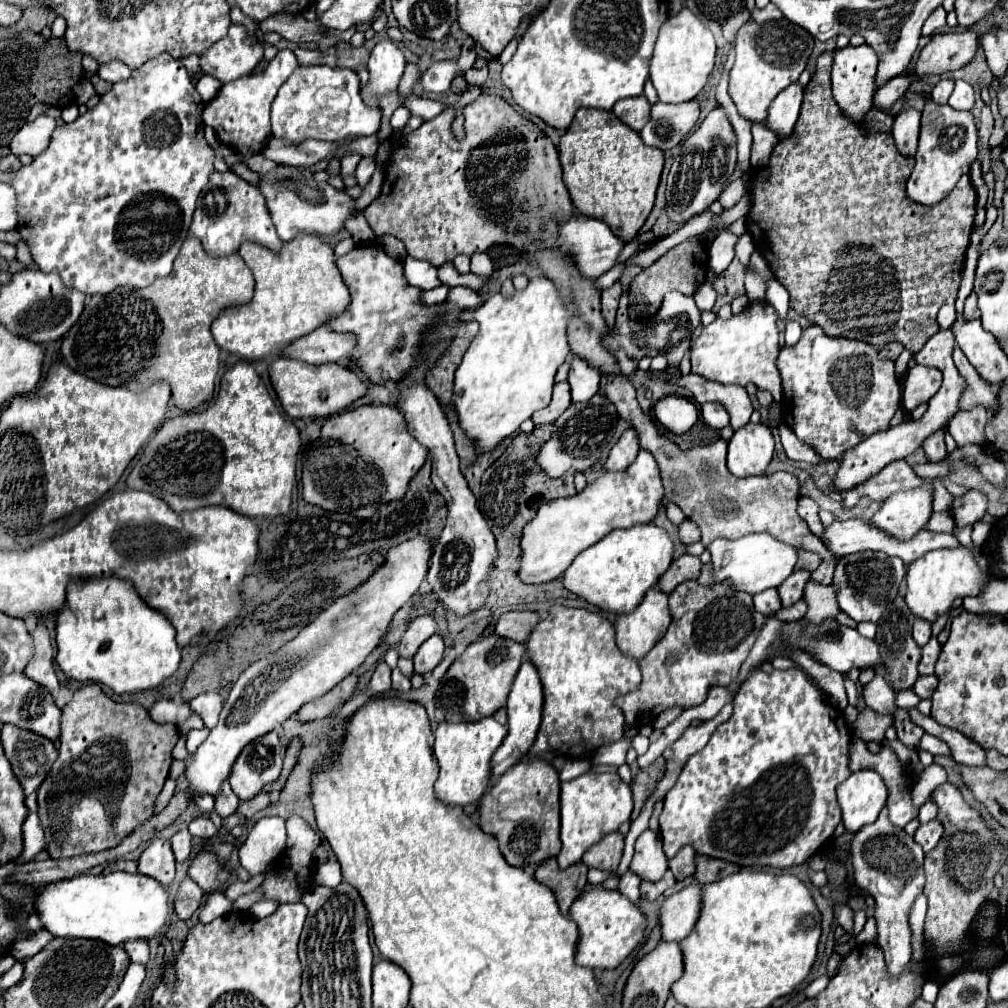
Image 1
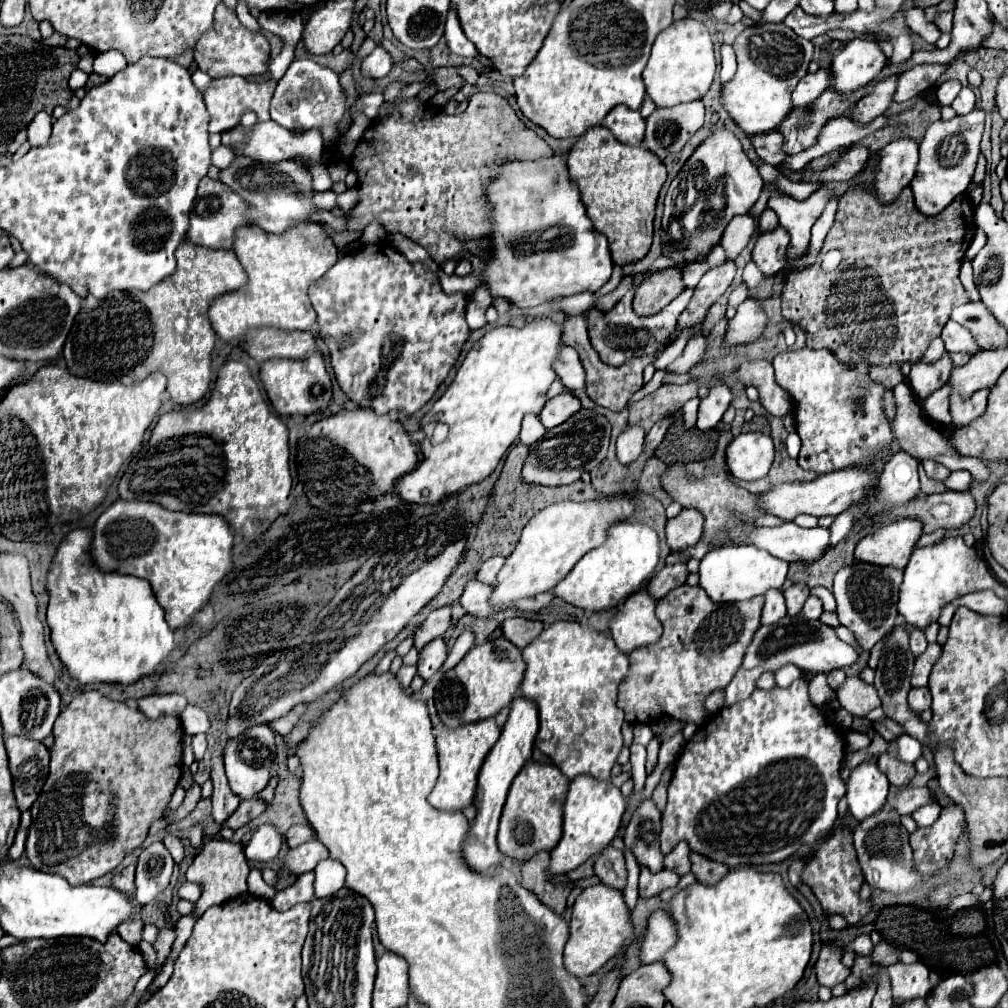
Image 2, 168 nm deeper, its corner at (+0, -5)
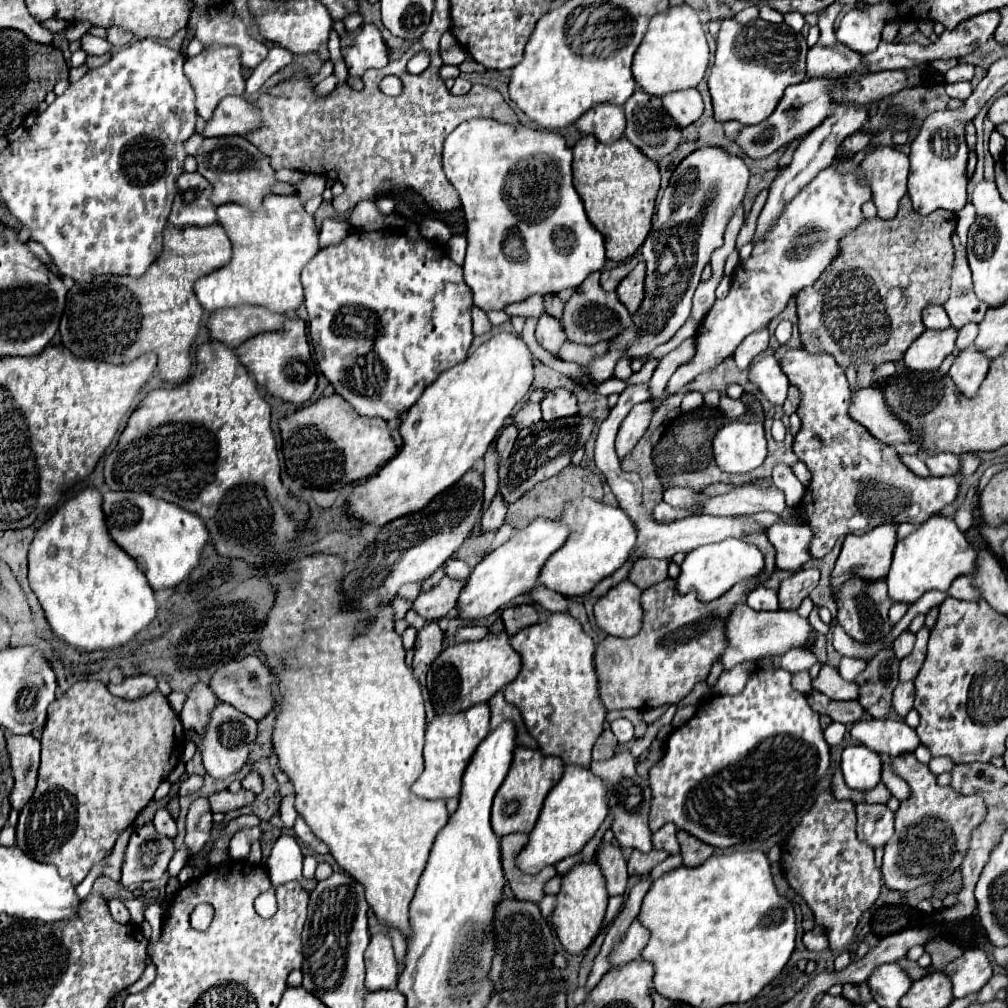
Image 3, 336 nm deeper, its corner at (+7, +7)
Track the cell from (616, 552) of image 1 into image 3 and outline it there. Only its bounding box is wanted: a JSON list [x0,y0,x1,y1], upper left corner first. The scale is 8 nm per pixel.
[539,496,637,596]

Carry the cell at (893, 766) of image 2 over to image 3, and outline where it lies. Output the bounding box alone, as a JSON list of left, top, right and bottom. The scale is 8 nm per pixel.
[883,754,987,892]

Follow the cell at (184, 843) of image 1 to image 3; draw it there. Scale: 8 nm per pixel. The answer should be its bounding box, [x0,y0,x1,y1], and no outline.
[153,808,177,838]

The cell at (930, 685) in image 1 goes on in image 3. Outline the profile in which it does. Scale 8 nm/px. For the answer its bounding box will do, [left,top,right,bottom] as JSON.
[893,682,915,716]

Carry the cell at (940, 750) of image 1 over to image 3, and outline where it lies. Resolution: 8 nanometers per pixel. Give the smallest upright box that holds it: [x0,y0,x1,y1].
[851,718,921,756]

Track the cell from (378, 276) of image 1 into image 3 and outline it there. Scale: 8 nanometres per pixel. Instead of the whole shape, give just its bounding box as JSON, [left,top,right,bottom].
[301,230,473,420]

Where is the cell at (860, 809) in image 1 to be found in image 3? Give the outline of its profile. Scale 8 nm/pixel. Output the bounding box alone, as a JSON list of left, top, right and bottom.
[841,744,881,790]

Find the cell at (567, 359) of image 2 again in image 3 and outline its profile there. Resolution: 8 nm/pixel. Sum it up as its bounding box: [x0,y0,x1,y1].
[535,314,565,354]

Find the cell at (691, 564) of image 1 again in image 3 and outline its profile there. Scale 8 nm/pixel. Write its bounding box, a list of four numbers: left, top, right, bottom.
[629,558,669,590]

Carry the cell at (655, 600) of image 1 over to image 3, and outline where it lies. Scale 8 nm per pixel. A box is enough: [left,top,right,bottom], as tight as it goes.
[595,580,643,638]

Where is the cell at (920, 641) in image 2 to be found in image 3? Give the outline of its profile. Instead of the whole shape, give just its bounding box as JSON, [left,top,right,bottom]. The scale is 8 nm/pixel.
[893,630,915,660]

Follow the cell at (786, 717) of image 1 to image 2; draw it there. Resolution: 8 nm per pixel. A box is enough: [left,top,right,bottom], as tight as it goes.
[660,678,846,868]

